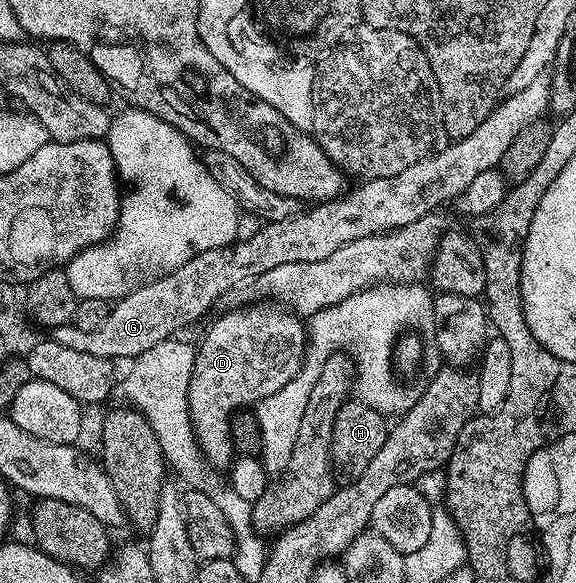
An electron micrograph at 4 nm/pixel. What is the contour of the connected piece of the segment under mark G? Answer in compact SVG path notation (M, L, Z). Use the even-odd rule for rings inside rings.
M545 78L537 79L531 82L523 90L506 95L504 99L497 104L490 113L489 117L475 127L471 133L461 139L454 139L446 143L441 151L407 166L407 170L399 170L399 174L394 176L375 176L366 179L357 189L346 191L337 197L336 200L327 200L317 202L312 205L313 208L302 210L295 216L289 216L285 220L275 220L266 223L261 231L256 232L251 238L246 240L238 239L236 242L227 246L219 246L215 250L207 250L191 262L183 262L179 270L168 272L165 276L160 276L158 280L151 280L148 284L141 285L131 294L127 294L122 300L116 301L110 307L107 319L103 321L103 326L98 326L96 330L79 330L71 324L64 324L58 328L52 329L51 338L59 342L59 346L67 346L70 350L83 350L87 354L95 354L99 358L107 358L114 362L120 360L128 361L143 354L145 350L155 346L156 343L176 337L180 328L185 328L188 324L193 324L196 320L201 320L213 308L213 303L220 296L228 294L232 288L240 289L248 285L257 277L267 274L267 270L275 270L275 266L284 266L287 262L319 262L319 258L327 258L327 254L335 254L339 246L347 242L355 242L359 238L375 236L379 232L391 232L395 228L402 228L419 218L423 218L428 212L436 211L442 207L444 200L456 201L461 193L471 186L471 182L479 174L487 170L497 168L500 165L503 154L507 154L507 146L515 142L515 137L523 126L536 124L542 119L541 116L549 108L549 86L550 81Z

